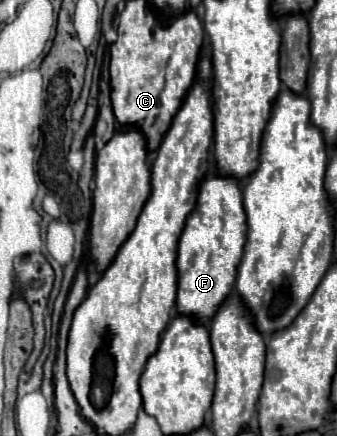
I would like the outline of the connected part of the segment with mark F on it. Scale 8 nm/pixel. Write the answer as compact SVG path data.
M224 176L204 178L194 210L190 212L178 244L178 314L198 314L202 322L214 318L218 302L234 290L238 262L242 260L242 246L246 244L246 214L242 208L242 190L238 180Z

